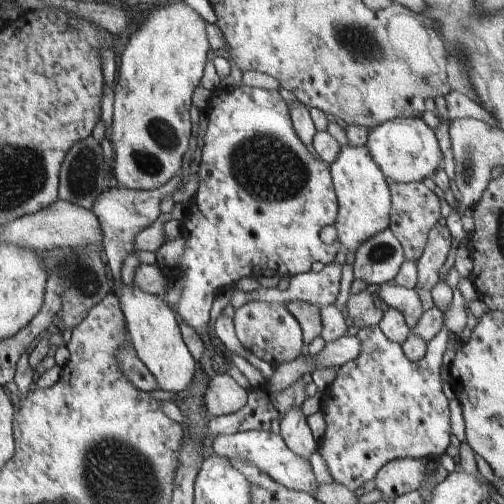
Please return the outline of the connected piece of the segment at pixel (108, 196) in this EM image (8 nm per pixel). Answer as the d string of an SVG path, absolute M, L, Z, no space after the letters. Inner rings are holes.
M173 177L163 188L156 191L140 191L127 187L115 186L102 192L95 201L92 211L98 216L103 232L104 242L103 250L106 253L108 265L113 274L114 281L121 283L121 270L127 255L133 251L135 246L135 236L155 224L155 220L161 216L161 206L158 206L159 200L166 194L172 194L179 188L181 179Z

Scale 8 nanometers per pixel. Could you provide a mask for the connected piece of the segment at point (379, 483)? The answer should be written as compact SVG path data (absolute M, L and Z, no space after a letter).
M411 457L393 459L377 473L375 488L381 492L383 499L392 500L425 486L427 472L425 460Z

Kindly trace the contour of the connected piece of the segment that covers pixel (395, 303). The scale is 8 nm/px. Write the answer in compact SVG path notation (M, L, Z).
M384 283L377 293L378 300L384 307L393 307L403 316L406 325L411 328L421 316L421 304L413 289Z

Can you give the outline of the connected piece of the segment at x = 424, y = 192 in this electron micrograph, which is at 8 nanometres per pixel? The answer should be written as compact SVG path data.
M388 179L387 183L391 194L391 220L388 222L388 229L399 241L404 260L415 263L423 252L428 232L441 222L438 197L421 181L398 183Z

